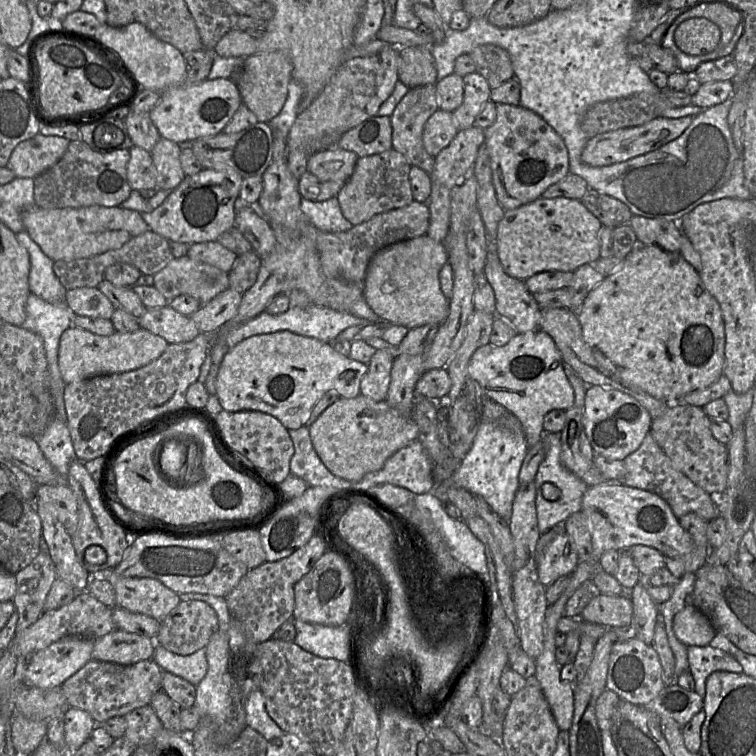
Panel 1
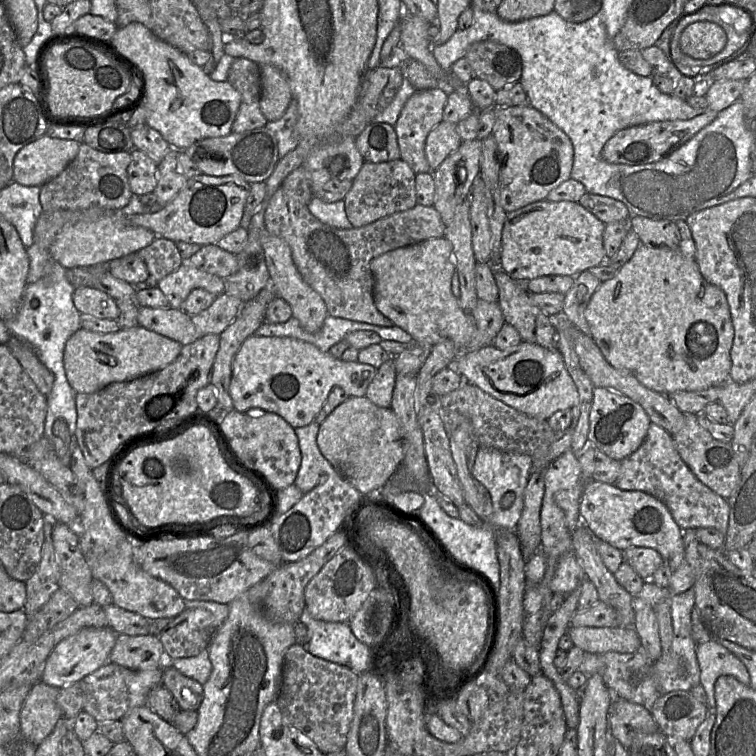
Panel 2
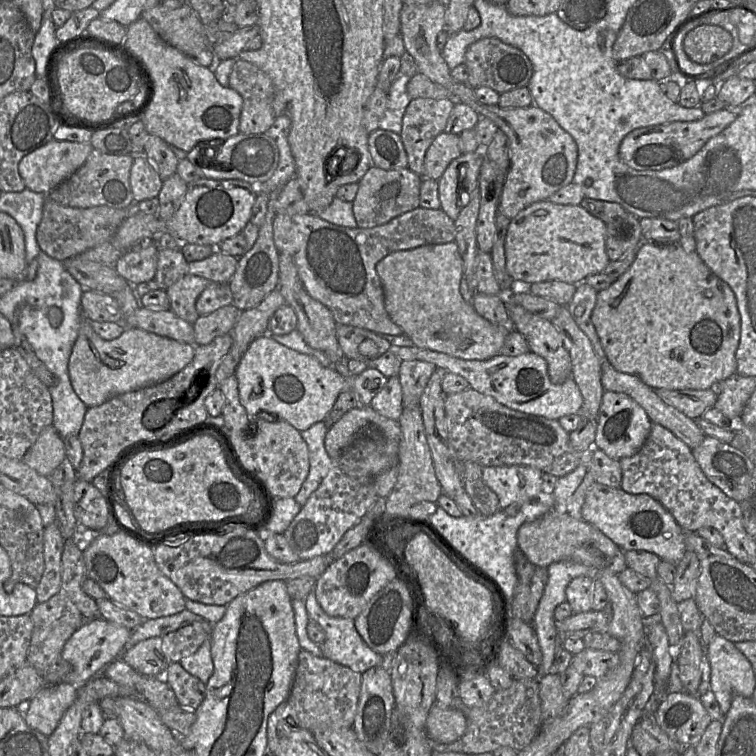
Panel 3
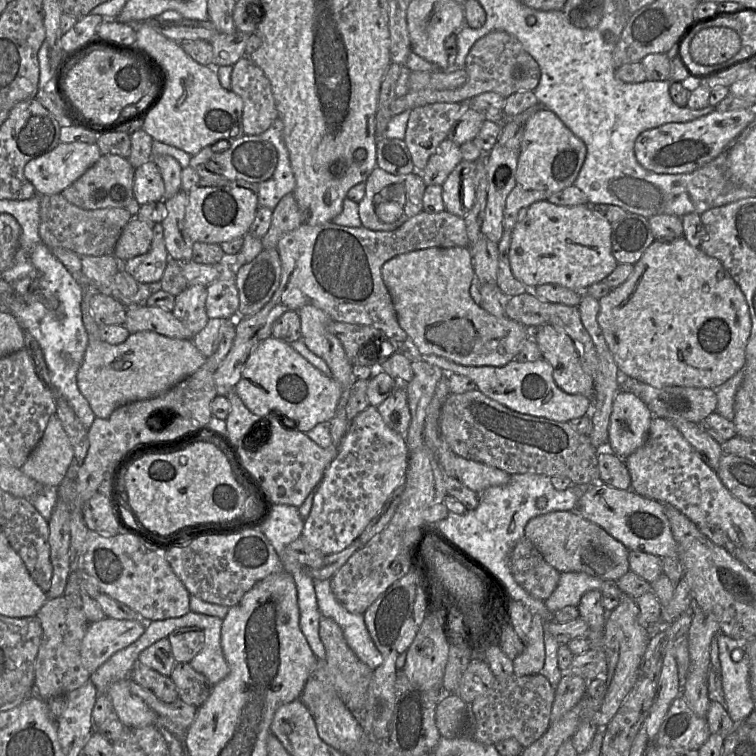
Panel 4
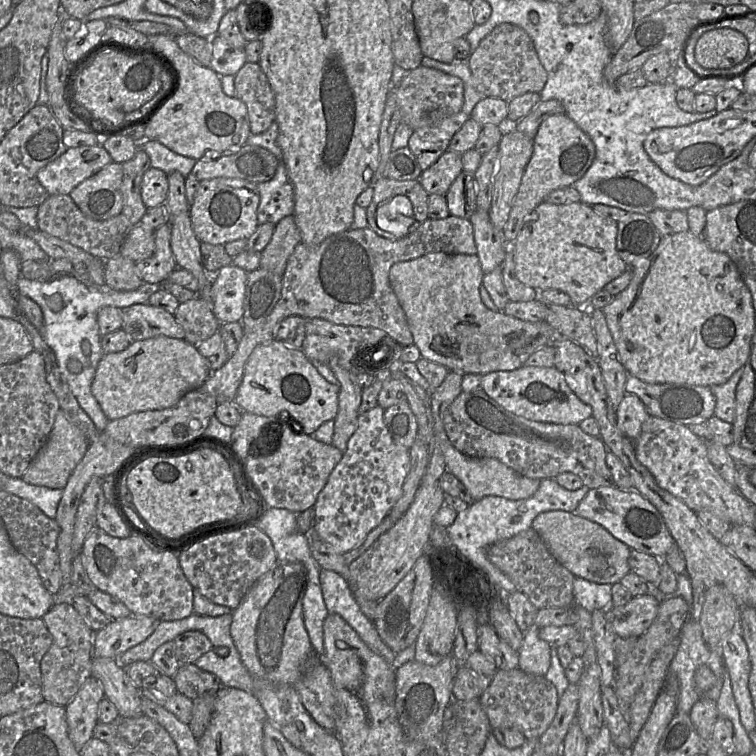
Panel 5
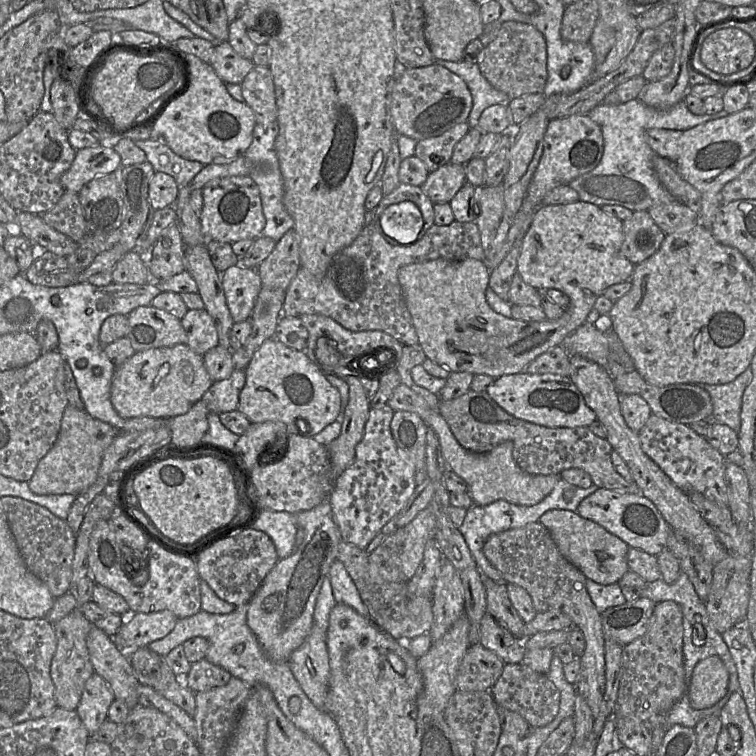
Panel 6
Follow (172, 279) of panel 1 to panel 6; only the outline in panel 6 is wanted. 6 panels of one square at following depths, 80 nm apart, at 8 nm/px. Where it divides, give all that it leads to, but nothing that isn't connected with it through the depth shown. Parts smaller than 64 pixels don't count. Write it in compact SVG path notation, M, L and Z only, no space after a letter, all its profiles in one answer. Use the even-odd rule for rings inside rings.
M189 309L181 324L187 334L188 347L198 355L202 356L219 345L214 321L206 309Z

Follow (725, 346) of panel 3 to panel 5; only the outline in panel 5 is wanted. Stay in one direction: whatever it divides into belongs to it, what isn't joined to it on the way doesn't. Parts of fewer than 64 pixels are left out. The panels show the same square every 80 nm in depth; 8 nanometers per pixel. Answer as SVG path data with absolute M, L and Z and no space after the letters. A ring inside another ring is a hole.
M689 230L662 237L653 253L632 268L629 285L614 296L611 302L602 308L602 312L616 346L619 360L627 374L650 384L688 384L705 387L724 384L746 363L752 347L751 339L755 331L755 311L752 296L737 266L727 254L710 249L702 236L696 236Z

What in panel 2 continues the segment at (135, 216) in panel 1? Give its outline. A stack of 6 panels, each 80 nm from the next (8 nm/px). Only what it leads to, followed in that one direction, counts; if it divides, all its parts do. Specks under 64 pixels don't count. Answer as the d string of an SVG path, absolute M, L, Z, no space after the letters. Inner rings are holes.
M122 209L114 212L96 221L79 222L63 229L48 250L52 259L64 268L96 265L136 253L153 242L152 231L130 224Z

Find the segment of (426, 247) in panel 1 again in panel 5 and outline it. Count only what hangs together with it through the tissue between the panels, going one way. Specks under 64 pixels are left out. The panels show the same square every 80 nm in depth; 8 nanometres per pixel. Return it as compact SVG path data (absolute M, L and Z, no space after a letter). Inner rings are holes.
M433 252L421 256L419 258L397 262L392 265L389 270L389 282L397 296L397 299L405 313L409 329L413 335L414 343L422 358L427 359L431 362L441 364L445 366L449 371L458 372L460 374L487 374L496 371L511 371L525 366L527 359L539 348L545 346L553 346L553 342L556 339L560 339L562 336L546 321L542 322L527 322L509 316L503 311L492 311L488 309L482 302L479 292L479 287L482 285L484 272L481 268L480 261L477 255L468 254L447 254L444 252Z

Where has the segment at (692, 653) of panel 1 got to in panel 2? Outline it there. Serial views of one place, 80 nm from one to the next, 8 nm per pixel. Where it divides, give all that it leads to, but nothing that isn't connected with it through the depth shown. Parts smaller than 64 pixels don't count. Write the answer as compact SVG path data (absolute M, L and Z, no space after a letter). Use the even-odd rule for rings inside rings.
M715 637L697 645L696 658L700 668L700 685L708 696L708 713L715 706L715 682L720 676L732 676L742 684L750 686L750 675L744 663L719 644Z

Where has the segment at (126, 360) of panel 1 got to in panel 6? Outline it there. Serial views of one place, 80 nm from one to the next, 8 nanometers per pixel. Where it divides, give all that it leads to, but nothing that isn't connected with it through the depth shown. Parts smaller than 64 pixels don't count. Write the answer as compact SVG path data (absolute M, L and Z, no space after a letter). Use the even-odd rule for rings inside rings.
M187 344L151 348L135 352L131 358L115 367L111 383L111 402L122 418L171 418L188 412L197 401L202 399L212 382L202 356L191 350Z

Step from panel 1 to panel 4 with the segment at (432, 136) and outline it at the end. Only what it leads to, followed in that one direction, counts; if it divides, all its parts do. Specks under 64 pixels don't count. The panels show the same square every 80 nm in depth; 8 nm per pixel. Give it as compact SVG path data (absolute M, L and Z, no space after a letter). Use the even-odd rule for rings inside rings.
M446 138L430 156L425 169L423 171L415 169L414 173L422 177L426 186L442 186L449 174L461 160L462 153L460 146L449 138Z

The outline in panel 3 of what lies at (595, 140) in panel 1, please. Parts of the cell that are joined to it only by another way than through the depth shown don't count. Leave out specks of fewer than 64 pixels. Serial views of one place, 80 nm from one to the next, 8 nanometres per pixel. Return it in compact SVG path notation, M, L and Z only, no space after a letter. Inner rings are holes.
M725 108L705 114L699 120L674 121L648 126L629 132L619 146L620 159L637 170L662 170L672 168L694 156L705 143L728 127L739 114L739 109Z

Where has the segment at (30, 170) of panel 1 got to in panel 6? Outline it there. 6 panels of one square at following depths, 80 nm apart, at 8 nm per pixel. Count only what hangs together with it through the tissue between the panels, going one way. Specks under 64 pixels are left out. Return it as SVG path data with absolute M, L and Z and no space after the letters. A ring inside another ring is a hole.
M100 144L79 149L71 167L62 175L61 183L66 192L78 193L94 178L116 173L122 167L121 157L112 146Z

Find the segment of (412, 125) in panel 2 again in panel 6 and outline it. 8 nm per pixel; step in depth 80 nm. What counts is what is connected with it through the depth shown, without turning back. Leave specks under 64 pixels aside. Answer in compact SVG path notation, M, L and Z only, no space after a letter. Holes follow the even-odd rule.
M468 122L457 124L440 136L417 141L415 156L426 165L429 173L450 162L456 144L467 134Z

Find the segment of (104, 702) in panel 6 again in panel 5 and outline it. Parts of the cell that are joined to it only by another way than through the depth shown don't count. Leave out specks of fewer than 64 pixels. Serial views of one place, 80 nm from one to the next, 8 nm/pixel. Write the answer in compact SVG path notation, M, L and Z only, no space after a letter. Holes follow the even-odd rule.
M89 677L65 706L68 736L77 750L92 738L98 723L98 706L105 697L101 683Z

